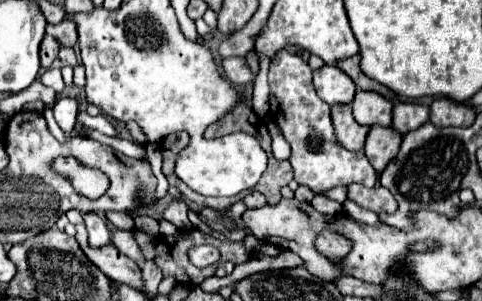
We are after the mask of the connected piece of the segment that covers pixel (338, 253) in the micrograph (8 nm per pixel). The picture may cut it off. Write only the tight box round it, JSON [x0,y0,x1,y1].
[315,230,351,264]

